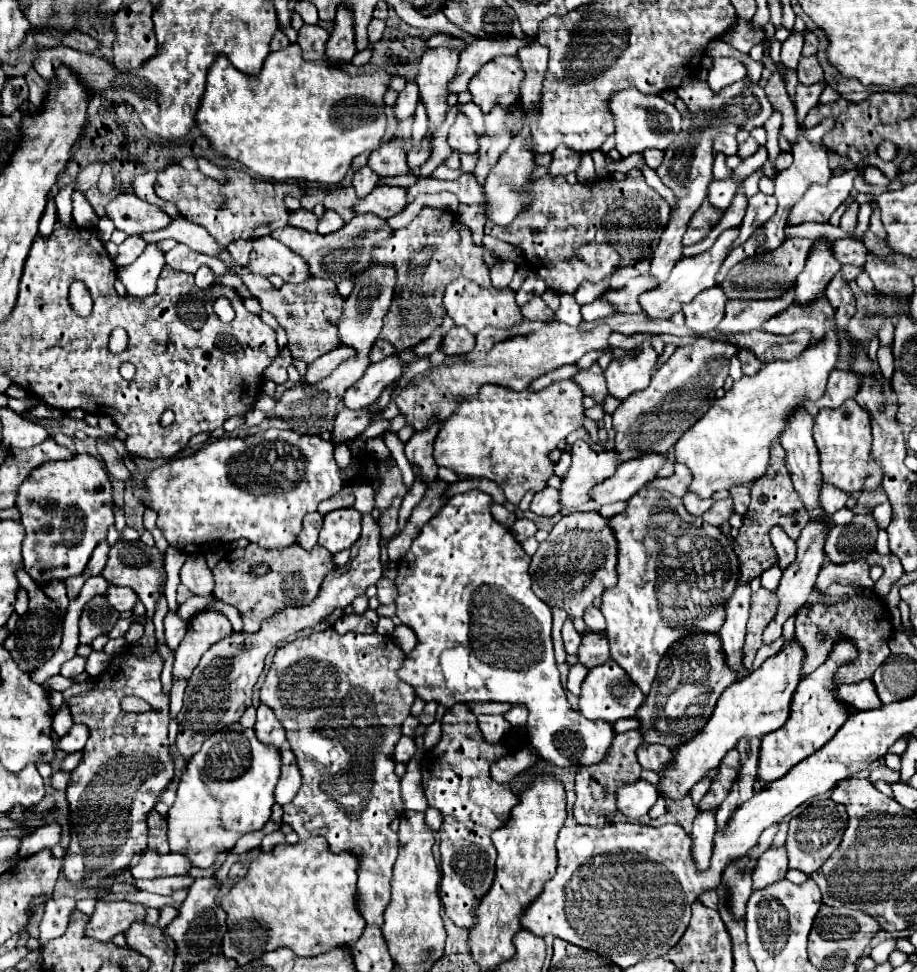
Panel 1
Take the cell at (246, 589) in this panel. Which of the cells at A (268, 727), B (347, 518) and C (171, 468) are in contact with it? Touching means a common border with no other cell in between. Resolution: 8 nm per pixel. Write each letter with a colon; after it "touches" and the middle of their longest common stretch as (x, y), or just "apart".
A: apart
B: touches (324, 548)
C: touches (270, 547)

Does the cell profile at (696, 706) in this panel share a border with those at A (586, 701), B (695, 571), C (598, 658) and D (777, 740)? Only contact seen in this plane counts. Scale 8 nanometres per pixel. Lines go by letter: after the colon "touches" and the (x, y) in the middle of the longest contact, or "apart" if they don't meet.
A: touches (641, 705)
B: touches (667, 651)
C: apart
D: apart

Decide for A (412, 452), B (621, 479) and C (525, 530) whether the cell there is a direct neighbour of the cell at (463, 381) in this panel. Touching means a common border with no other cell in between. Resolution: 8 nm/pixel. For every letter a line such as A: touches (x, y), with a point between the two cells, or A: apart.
A: touches (428, 427)
B: apart
C: apart

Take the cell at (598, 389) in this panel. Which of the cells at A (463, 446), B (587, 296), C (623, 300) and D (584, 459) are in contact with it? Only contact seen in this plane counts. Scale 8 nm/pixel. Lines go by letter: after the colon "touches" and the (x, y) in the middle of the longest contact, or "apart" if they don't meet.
A: touches (578, 386)
B: apart
C: apart
D: apart

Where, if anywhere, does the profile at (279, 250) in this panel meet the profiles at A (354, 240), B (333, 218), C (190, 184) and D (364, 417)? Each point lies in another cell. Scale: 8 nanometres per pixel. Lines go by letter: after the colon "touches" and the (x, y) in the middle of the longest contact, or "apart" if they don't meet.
A: touches (294, 251)
B: apart
C: touches (262, 236)
D: apart

